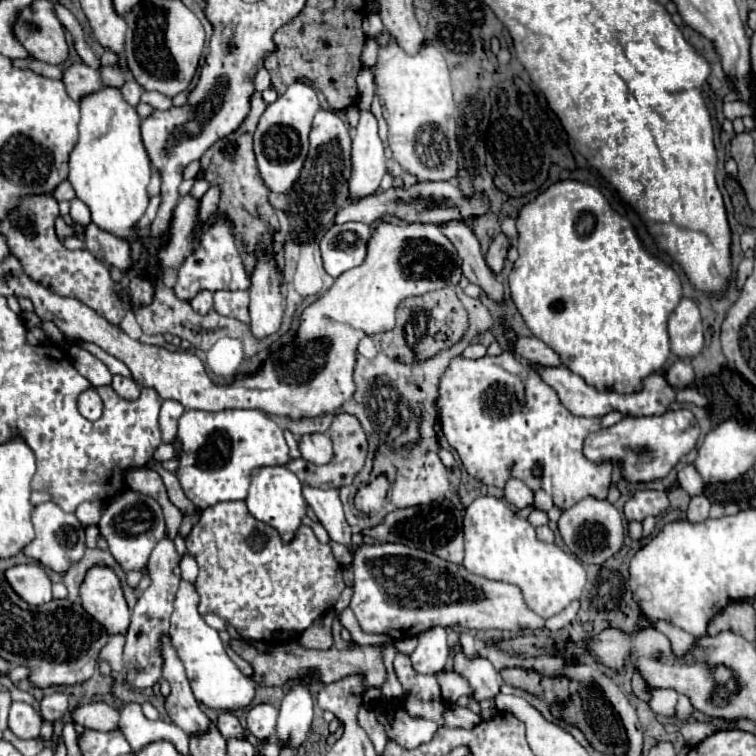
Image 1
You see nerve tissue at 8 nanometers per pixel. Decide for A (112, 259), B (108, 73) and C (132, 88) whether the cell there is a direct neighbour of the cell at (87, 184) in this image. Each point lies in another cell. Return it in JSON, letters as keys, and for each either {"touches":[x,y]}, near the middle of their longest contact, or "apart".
{"A":{"touches":[109,232]},"B":{"touches":[111,87]},"C":{"touches":[125,99]}}

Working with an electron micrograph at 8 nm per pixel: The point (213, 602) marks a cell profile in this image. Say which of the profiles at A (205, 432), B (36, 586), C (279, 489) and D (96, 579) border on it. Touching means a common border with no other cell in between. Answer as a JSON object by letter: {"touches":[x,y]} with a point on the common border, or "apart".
{"A":{"touches":[222,501]},"B":"apart","C":{"touches":[270,525]},"D":"apart"}

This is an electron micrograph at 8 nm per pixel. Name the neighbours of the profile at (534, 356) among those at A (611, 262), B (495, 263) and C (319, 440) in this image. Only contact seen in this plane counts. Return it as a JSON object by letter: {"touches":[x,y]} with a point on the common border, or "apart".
{"A":{"touches":[549,347]},"B":"apart","C":"apart"}

